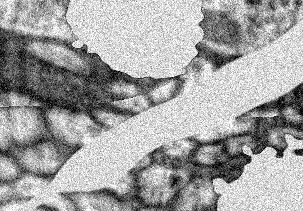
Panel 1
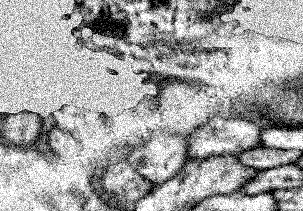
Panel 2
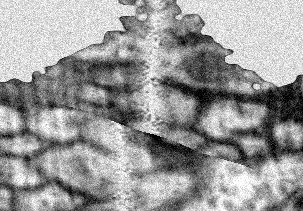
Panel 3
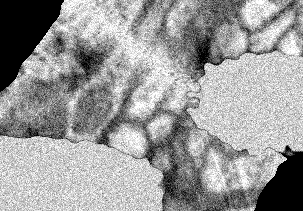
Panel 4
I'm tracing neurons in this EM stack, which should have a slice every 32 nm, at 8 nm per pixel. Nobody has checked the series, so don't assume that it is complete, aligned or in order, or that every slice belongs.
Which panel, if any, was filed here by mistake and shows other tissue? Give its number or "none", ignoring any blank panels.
none

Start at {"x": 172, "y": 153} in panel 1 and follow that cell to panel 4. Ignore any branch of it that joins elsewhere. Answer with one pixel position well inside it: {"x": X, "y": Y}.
{"x": 159, "y": 127}

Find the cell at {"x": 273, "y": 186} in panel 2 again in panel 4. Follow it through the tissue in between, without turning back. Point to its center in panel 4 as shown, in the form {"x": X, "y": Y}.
{"x": 290, "y": 47}

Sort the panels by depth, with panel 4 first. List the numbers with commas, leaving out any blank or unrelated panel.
4, 3, 2, 1

